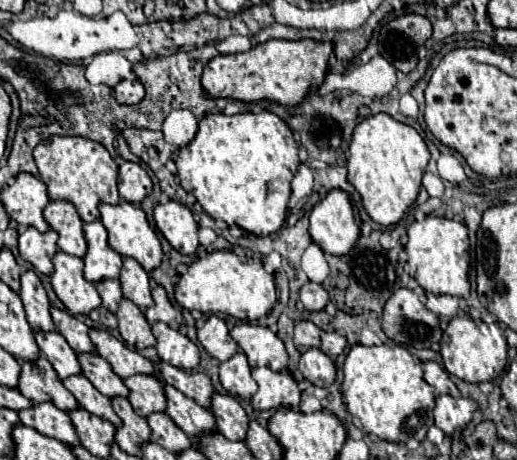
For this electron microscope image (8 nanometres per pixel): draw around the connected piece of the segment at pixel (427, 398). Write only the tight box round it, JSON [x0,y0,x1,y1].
[341,343,435,443]

